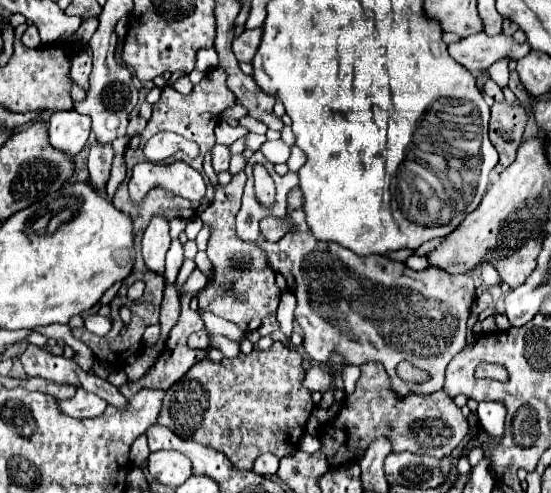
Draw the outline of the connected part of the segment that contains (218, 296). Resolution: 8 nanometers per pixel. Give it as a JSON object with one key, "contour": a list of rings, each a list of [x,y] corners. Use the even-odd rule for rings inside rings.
{"contour":[[[246,173],[232,175],[232,181],[224,187],[226,201],[214,201],[208,209],[200,213],[202,223],[210,227],[210,239],[208,239],[208,259],[214,263],[214,281],[198,295],[200,311],[212,311],[218,317],[224,317],[232,323],[236,323],[242,331],[250,333],[260,327],[262,319],[276,311],[280,301],[280,289],[276,285],[276,273],[272,267],[268,267],[268,259],[264,259],[264,253],[254,243],[248,243],[244,239],[236,239],[236,213],[240,211],[240,199],[246,183]],[[220,283],[232,283],[232,291],[222,291]]]}

